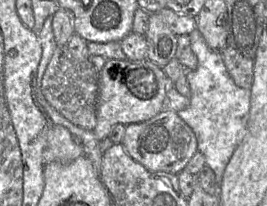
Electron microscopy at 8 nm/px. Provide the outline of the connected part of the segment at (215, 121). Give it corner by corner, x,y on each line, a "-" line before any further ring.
195,29
189,35
177,36
177,58
186,47
191,47
198,60
195,70
184,67
190,87
189,106
176,112
192,129
197,150
205,157
205,163
215,174
218,188
234,151
245,136
250,111
250,89
238,87
225,67
221,52
208,47
201,33

